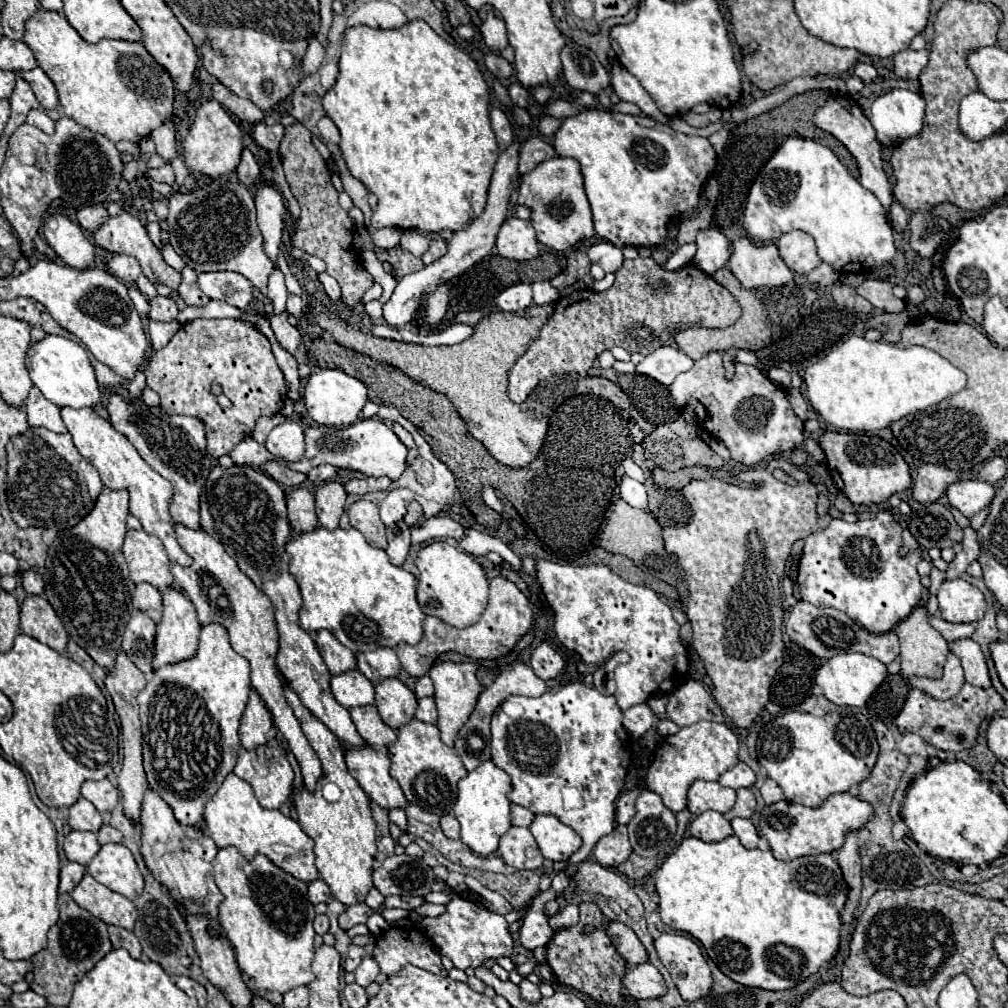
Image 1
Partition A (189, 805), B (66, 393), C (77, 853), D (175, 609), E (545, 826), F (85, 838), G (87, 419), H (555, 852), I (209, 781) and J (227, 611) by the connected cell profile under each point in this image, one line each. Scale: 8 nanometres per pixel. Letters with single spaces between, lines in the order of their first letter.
A I
B
C F
D
E H
G
J

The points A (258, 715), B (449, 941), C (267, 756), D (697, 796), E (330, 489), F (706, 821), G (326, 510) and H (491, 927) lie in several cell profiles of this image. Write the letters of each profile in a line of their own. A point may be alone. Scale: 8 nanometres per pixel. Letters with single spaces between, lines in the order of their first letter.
A
B H
C
D
E G
F

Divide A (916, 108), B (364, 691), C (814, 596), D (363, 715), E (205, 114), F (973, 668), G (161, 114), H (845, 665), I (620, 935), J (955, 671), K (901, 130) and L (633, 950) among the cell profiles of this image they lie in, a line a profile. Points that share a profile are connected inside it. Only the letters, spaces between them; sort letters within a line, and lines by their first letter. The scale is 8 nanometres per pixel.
A K
B
C
D
E
F
G
H
I L
J

